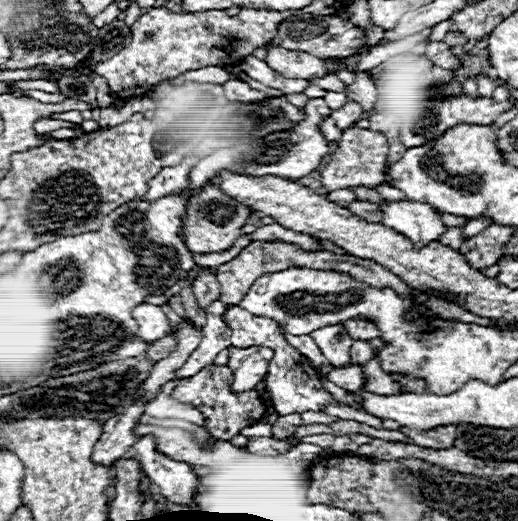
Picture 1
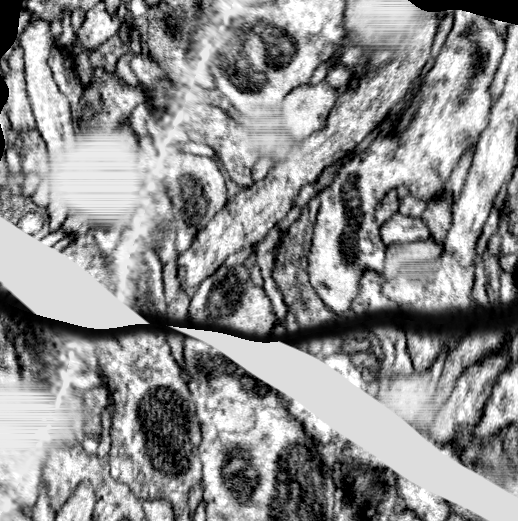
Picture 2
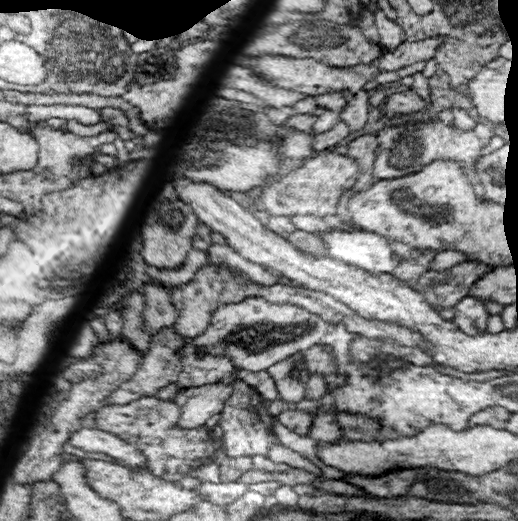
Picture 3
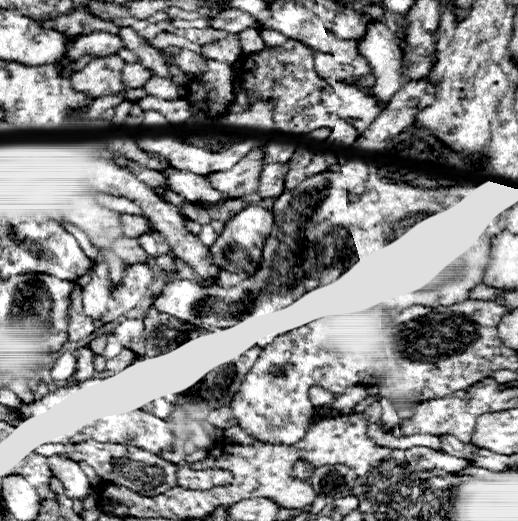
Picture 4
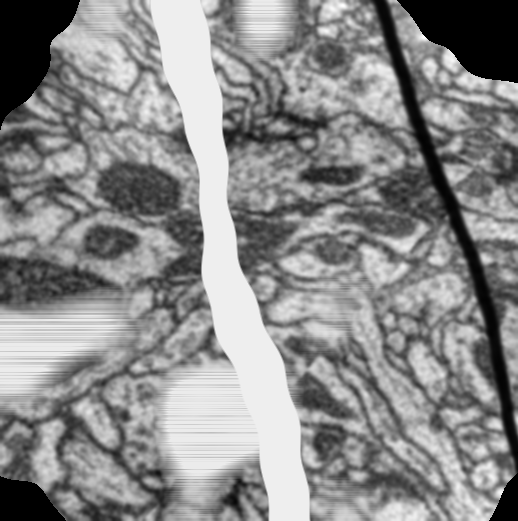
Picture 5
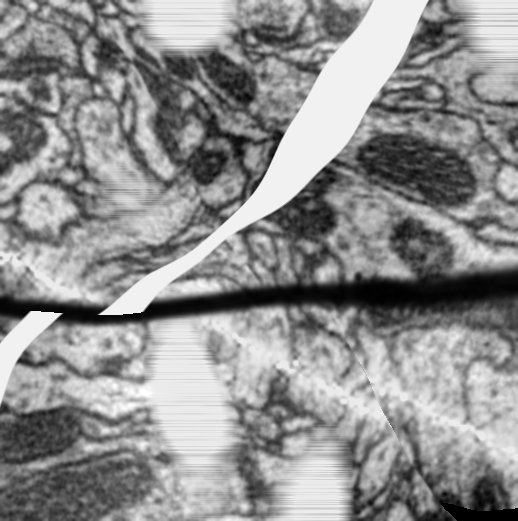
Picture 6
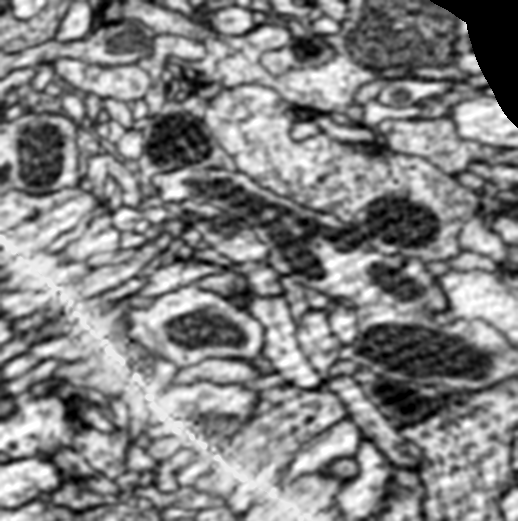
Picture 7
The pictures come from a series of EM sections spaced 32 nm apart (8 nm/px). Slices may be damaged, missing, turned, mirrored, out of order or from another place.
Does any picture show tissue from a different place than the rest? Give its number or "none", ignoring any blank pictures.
none

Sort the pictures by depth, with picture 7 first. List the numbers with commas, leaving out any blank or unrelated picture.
7, 4, 5, 3, 1, 6, 2

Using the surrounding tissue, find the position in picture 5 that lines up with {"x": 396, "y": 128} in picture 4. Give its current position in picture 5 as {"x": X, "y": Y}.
{"x": 63, "y": 384}

